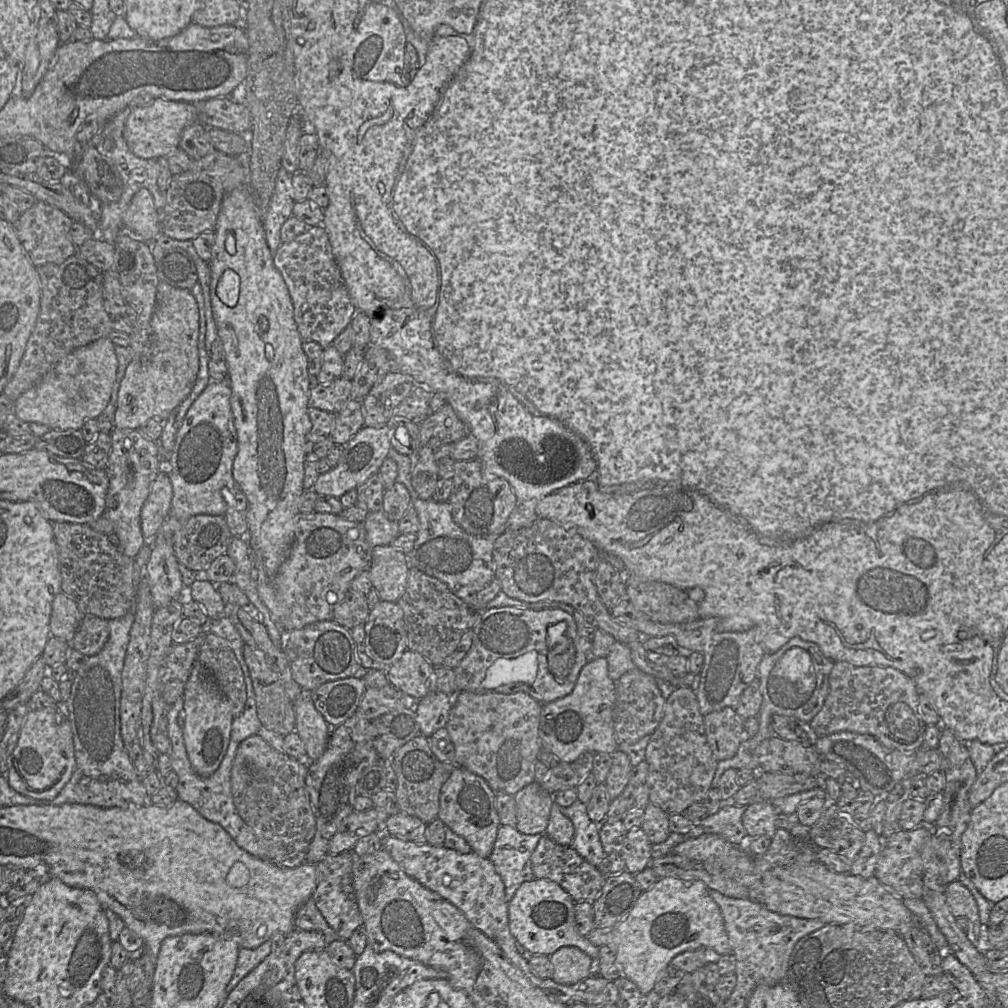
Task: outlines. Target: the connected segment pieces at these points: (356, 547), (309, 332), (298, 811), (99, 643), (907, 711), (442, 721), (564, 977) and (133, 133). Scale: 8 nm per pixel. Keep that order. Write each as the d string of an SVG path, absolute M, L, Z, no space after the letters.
M324 512L299 513L295 528L295 537L290 553L279 567L274 577L269 577L262 561L253 554L251 576L257 579L258 594L267 606L273 621L283 631L300 629L306 625L331 620L335 605L341 601L350 589L351 581L364 569L368 569L373 547L369 544L363 523L343 518L340 514Z
M309 227L292 241L282 243L274 254L274 265L287 285L294 307L294 319L303 341L314 341L324 350L351 324L358 312L334 257L324 227Z
M257 734L239 744L232 765L231 791L238 814L253 830L266 859L285 868L305 862L315 835L315 817L305 784L307 771L308 763L276 751Z
M84 614L70 645L71 648L78 650L87 657L93 656L102 650L109 634L108 620L92 614Z
M835 662L822 709L809 722L819 737L849 731L868 734L889 749L911 752L921 748L926 723L919 710L919 691L905 674L892 667L855 666Z
M430 692L425 697L416 701L413 710L415 712L416 720L420 729L420 735L429 738L437 730L445 728L452 705L453 697L442 692Z
M562 946L549 956L552 979L562 985L575 984L596 974L593 959L574 946Z
M156 98L152 104L132 108L123 128L123 138L137 157L158 159L180 146L183 129L195 121L198 121L198 114L194 103Z

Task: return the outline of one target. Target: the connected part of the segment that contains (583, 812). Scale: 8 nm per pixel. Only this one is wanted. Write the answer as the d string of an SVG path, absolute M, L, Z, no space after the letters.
M576 800L569 807L561 807L561 813L568 817L575 829L571 847L587 862L606 874L606 856L599 838L599 824L590 820L586 804Z

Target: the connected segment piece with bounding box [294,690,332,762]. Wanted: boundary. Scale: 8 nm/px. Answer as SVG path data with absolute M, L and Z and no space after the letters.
M302 690L294 702L295 732L305 745L309 762L325 751L332 728L315 709L310 692Z

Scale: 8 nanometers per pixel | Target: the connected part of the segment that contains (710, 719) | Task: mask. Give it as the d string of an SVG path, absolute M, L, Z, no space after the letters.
M725 707L703 717L707 741L717 761L735 756L743 741L742 718L733 707Z

